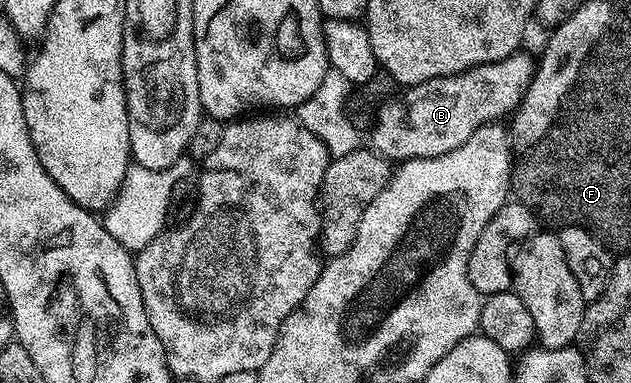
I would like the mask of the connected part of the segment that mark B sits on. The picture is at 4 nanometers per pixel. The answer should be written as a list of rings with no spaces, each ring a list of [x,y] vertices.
[[[516,53],[496,63],[477,65],[455,75],[442,75],[408,86],[400,99],[392,98],[378,108],[379,116],[373,119],[370,132],[370,146],[388,161],[402,161],[441,157],[457,149],[457,145],[465,145],[479,127],[502,120],[499,119],[502,115],[510,116],[523,100],[537,66],[532,56],[530,59],[523,54]]]

